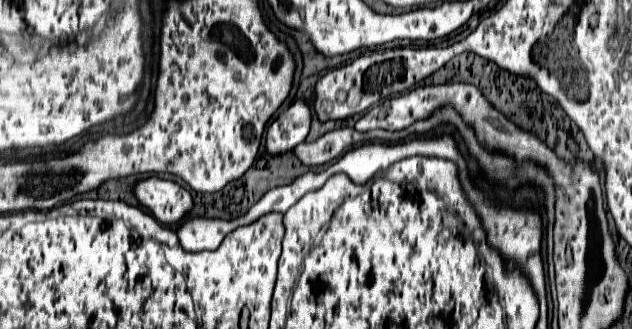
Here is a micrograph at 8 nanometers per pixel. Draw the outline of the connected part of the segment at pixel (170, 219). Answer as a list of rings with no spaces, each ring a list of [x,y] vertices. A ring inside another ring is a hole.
[[[158,177],[140,179],[134,183],[132,193],[140,205],[144,205],[160,223],[166,225],[178,223],[192,209],[190,193],[174,181]]]

